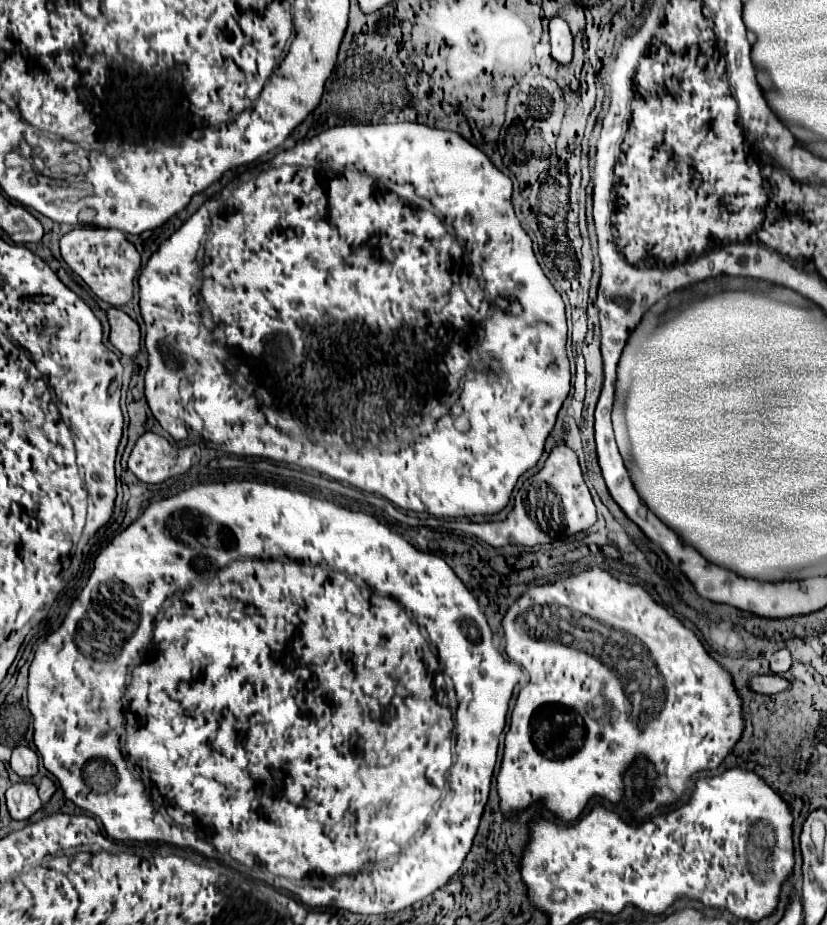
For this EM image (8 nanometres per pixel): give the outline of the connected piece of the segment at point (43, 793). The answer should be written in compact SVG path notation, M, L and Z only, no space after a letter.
M42 778L42 782L40 782L40 786L38 786L38 794L40 794L40 800L46 804L50 798L52 798L52 794L56 792L56 786L54 786L54 782L50 780L50 778Z

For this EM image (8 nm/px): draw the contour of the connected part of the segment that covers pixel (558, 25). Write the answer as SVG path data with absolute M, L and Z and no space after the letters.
M562 18L550 20L550 46L552 46L552 58L558 64L570 64L572 62L572 34L568 24Z

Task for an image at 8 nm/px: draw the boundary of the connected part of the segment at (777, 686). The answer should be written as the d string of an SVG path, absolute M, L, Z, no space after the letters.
M752 676L748 684L750 684L750 690L760 694L776 694L786 690L786 680L780 676Z

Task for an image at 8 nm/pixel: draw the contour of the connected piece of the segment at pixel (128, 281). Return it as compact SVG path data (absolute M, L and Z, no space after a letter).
M92 225L74 228L60 238L60 254L70 270L76 272L90 286L90 290L110 306L124 306L132 300L134 276L140 268L140 254L122 232Z

